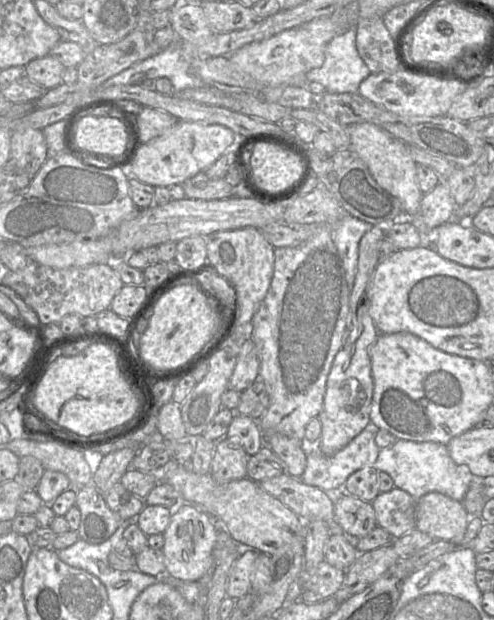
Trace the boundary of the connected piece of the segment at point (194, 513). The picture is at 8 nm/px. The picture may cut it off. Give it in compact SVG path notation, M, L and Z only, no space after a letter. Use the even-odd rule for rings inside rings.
M184 504L171 515L170 523L165 529L164 564L166 574L182 581L199 581L214 565L214 549L218 539L215 525L210 515L199 509L197 504Z

